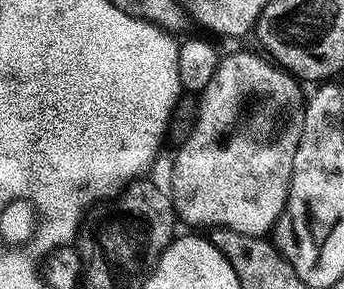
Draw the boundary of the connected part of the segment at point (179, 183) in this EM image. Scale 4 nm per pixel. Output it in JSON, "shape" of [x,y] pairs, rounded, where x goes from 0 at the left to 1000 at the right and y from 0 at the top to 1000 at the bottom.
{"shape":[[[727,173],[648,183],[616,291],[605,291],[576,339],[570,443],[520,502],[529,509],[506,547],[506,592],[488,640],[515,751],[552,779],[544,785],[648,782],[721,817],[773,817],[805,782],[808,751],[826,734],[855,543],[884,443],[892,329],[878,325],[869,273],[782,197],[750,187]]]}

